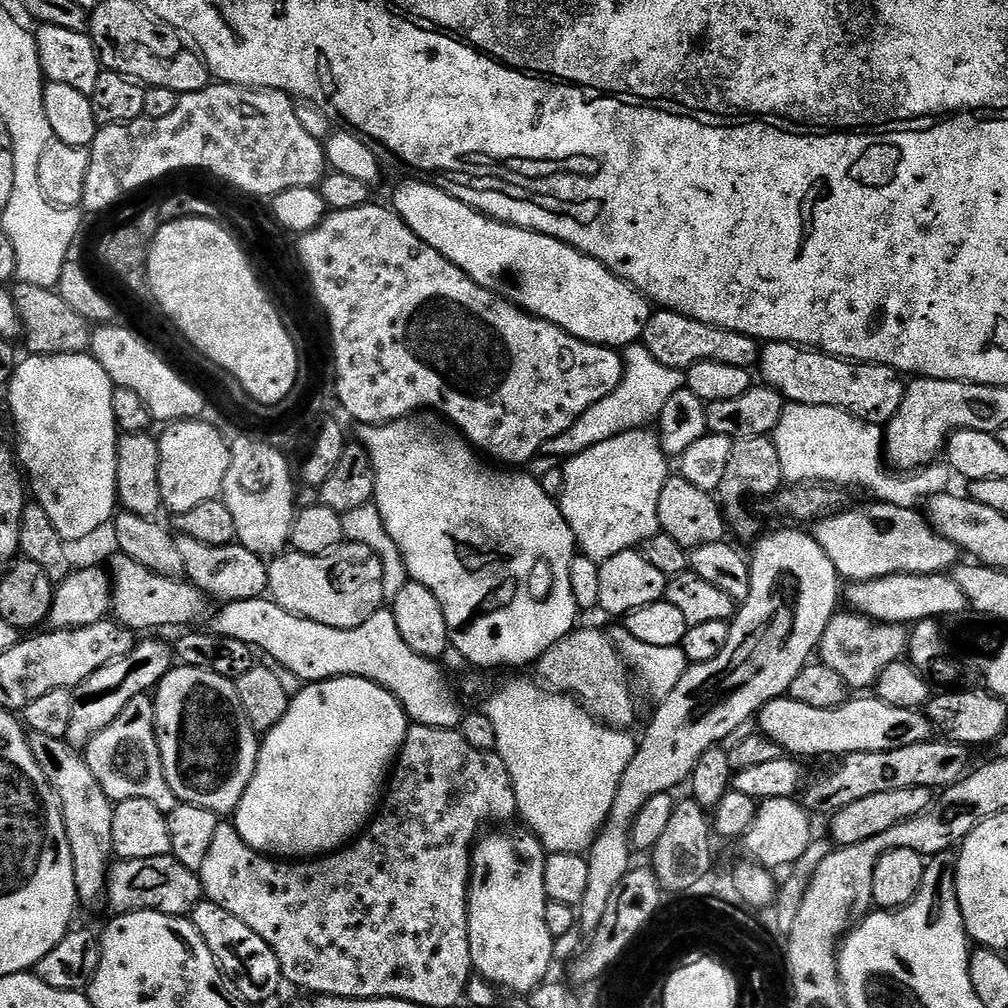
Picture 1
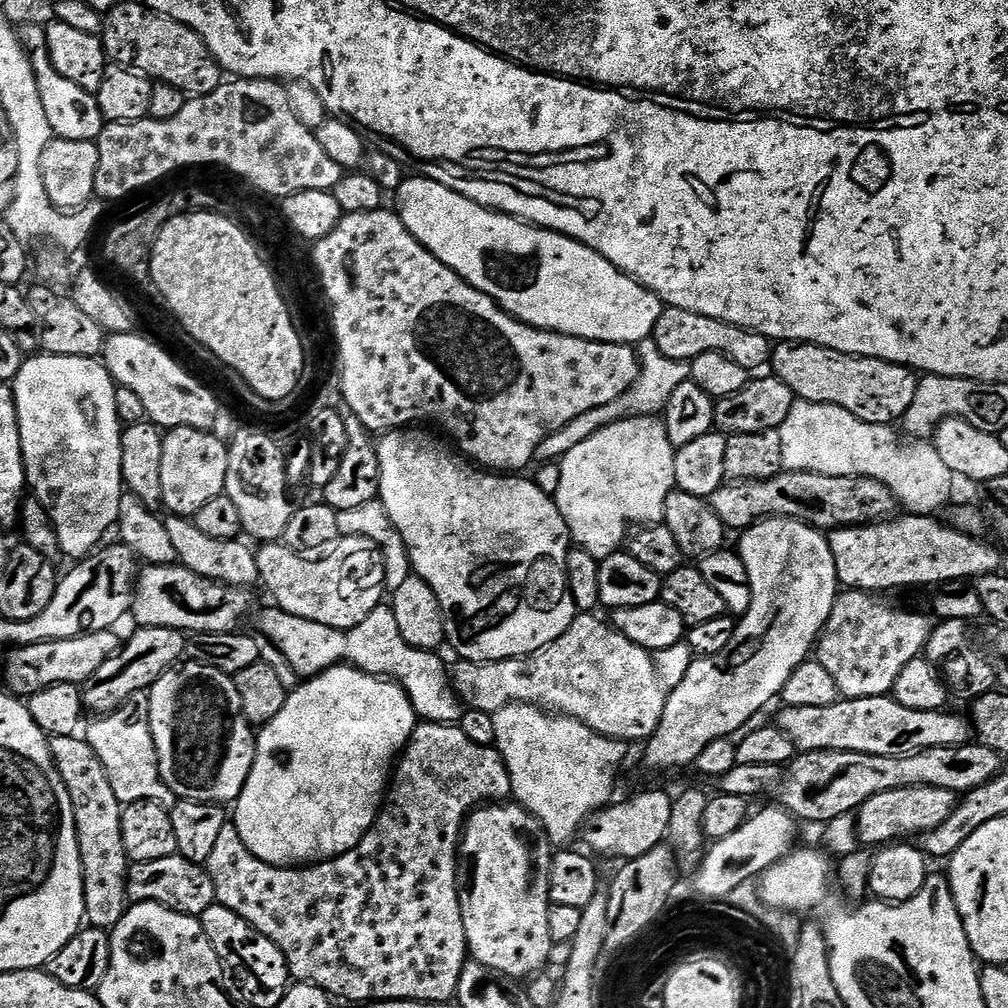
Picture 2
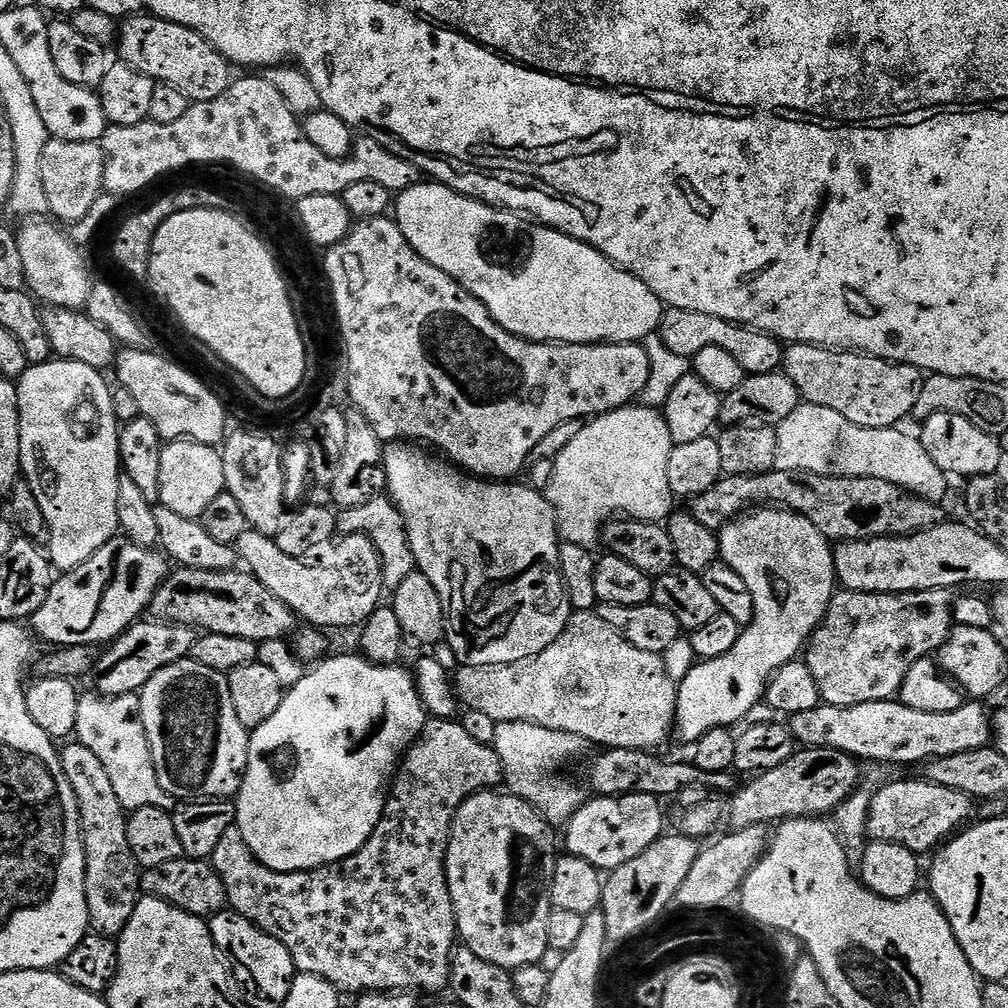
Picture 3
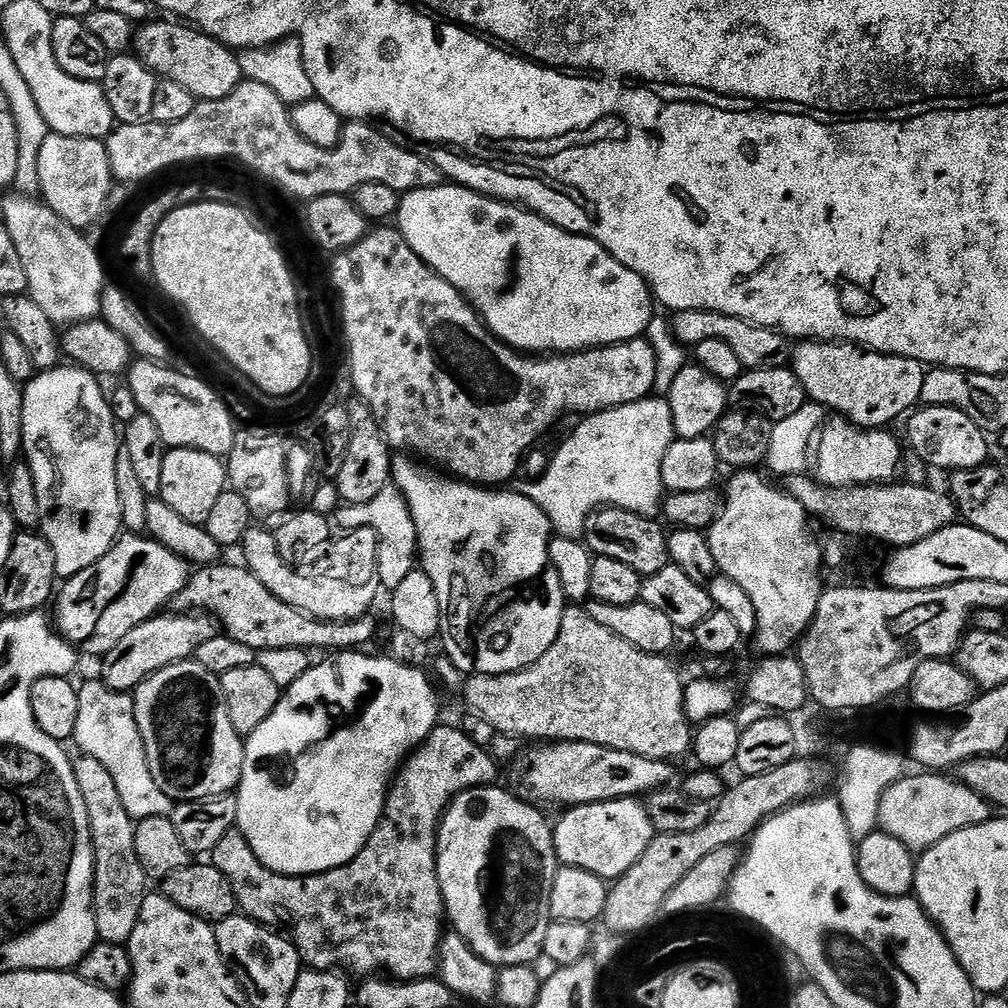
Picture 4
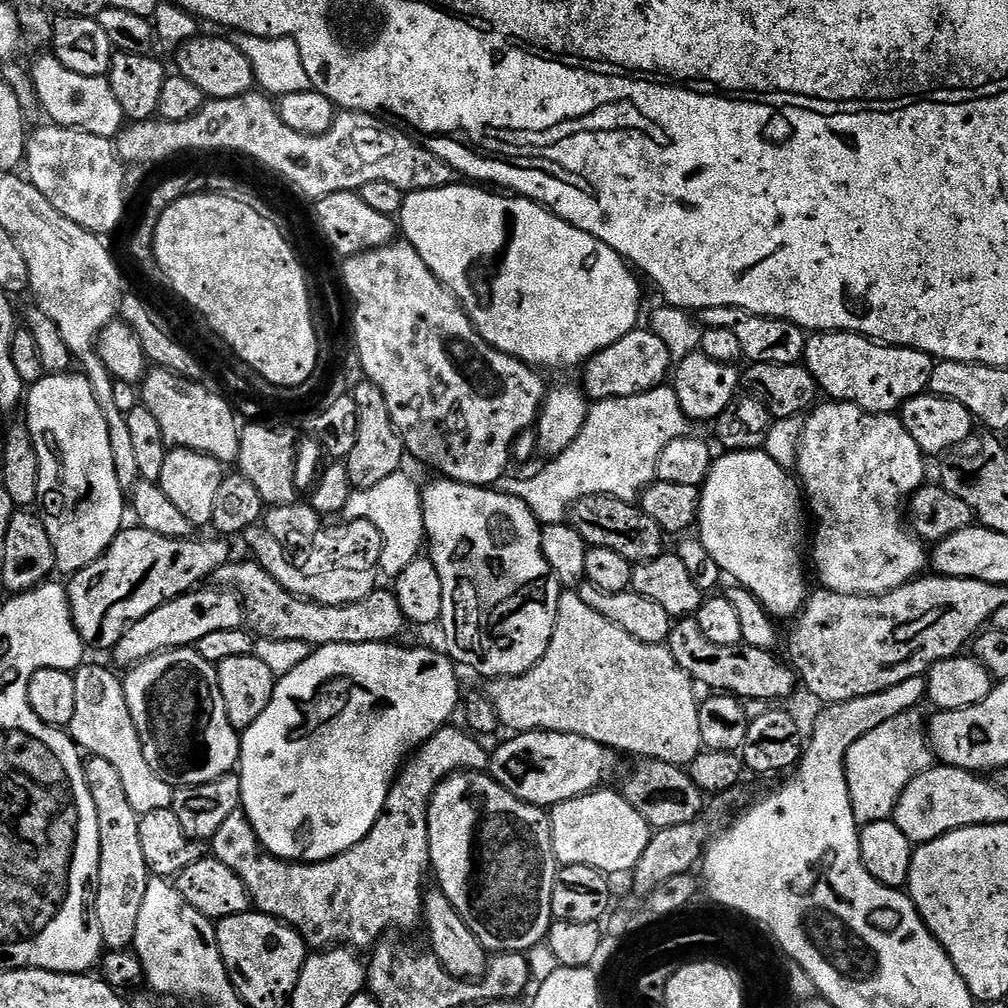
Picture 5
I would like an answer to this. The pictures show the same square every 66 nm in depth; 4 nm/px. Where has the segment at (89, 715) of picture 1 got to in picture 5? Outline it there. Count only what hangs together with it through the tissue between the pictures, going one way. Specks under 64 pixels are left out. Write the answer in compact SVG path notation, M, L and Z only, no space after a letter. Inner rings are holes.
M219 586L205 587L203 590L185 592L183 596L174 598L158 610L146 614L138 622L122 634L116 647L111 649L110 656L116 659L115 667L120 670L133 668L148 660L159 652L170 652L174 648L191 648L206 634L215 634L218 630L234 630L245 623L244 603L234 592L229 592ZM208 588L208 589L207 589ZM204 591L205 592L200 592ZM120 667L120 668L119 668Z

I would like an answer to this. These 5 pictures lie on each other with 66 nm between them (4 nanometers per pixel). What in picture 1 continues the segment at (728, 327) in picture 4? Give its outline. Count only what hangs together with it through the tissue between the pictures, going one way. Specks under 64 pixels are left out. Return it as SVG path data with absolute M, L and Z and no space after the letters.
M667 310L653 311L652 317L646 322L642 342L662 366L670 366L687 370L698 362L713 360L726 366L742 366L752 370L760 363L761 345L753 336L731 332L706 322L698 322L689 316Z

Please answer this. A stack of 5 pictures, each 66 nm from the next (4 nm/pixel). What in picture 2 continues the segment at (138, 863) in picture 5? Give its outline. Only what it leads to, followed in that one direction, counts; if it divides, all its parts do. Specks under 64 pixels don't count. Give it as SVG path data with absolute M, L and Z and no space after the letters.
M79 735L53 736L49 739L48 750L72 803L82 862L85 921L93 928L111 930L130 907L128 898L130 861L126 848L122 846L123 807L87 739Z

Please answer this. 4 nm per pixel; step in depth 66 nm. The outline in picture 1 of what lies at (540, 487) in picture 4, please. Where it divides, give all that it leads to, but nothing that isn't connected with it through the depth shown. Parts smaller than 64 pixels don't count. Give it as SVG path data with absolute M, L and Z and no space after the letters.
M635 428L632 432L618 434L582 454L571 457L563 465L564 489L558 497L560 512L566 518L576 539L576 547L591 560L603 562L614 558L614 554L639 549L660 531L658 522L658 498L662 486L666 486L670 475L669 457L665 456L660 437L655 431Z

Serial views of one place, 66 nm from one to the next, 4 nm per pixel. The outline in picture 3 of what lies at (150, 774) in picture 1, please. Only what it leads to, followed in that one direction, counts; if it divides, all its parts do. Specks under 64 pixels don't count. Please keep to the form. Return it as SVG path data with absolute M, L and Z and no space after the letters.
M95 690L86 691L78 702L78 722L74 733L75 739L90 750L102 761L110 783L118 794L125 810L135 810L154 806L167 812L176 807L177 801L158 782L154 770L154 754L150 754L150 742L146 738L146 726L142 722L142 706L137 693L121 696L101 696Z

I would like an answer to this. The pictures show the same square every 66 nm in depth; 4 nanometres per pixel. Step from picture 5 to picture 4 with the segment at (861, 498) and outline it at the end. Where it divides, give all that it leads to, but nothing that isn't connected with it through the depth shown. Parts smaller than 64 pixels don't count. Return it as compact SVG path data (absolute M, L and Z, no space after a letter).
M832 418L823 425L818 436L820 449L815 449L814 475L823 484L844 488L847 484L892 482L900 472L900 444L888 430L861 428L847 418Z

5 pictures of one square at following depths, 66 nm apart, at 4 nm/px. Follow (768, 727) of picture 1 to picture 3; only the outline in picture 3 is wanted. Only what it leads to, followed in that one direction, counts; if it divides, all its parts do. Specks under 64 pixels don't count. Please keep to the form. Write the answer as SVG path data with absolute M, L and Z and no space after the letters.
M895 699L879 700L878 702L862 702L853 708L847 708L846 706L830 706L829 704L821 703L819 708L806 710L802 714L791 717L790 727L792 729L792 735L804 746L842 750L846 754L857 757L864 762L867 762L867 760L881 760L884 764L917 764L917 766L920 766L929 760L946 758L946 754L962 754L966 750L978 750L979 748L989 747L990 741L992 740L992 718L989 709L986 710L984 707L985 705L980 702L966 702L958 710L950 710L946 714L925 714L922 710L910 710L910 706L899 703Z

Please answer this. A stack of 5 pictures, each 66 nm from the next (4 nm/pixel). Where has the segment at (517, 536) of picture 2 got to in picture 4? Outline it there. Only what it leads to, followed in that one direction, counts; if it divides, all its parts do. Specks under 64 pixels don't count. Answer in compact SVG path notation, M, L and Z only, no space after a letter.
M412 458L393 459L392 478L395 487L399 488L400 493L406 498L414 518L414 526L418 530L418 542L420 543L418 553L419 567L428 575L430 582L434 582L434 590L438 594L438 602L440 603L440 636L442 641L444 640L445 648L443 648L443 651L462 674L471 674L473 672L481 672L482 674L517 672L534 662L538 662L538 658L542 658L542 654L546 654L546 650L550 650L550 646L554 646L554 638L558 638L558 630L562 626L562 618L564 617L566 607L562 582L558 578L558 570L552 565L552 559L550 558L550 546L552 545L554 535L550 518L529 496L524 495L523 491L504 492L508 490L497 490L492 486L470 484L459 478L443 480L442 477L435 476L432 472L427 472L423 466L425 467L423 463L417 462Z

